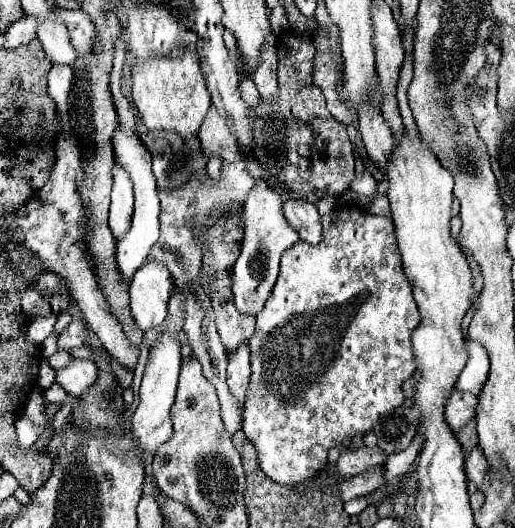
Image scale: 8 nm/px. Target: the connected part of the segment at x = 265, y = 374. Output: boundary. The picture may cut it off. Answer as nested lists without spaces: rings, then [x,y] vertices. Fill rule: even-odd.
[[[345,205],[333,211],[331,215],[323,217],[323,239],[319,245],[307,245],[303,241],[295,243],[291,249],[283,253],[281,259],[281,273],[277,277],[277,283],[267,299],[267,305],[263,311],[259,311],[257,317],[257,329],[251,335],[249,347],[251,347],[251,379],[247,387],[247,397],[243,405],[243,431],[247,439],[255,443],[255,449],[259,451],[259,465],[261,471],[271,477],[275,483],[281,485],[297,485],[305,479],[321,473],[327,467],[327,451],[333,445],[339,445],[345,437],[353,435],[365,435],[375,427],[375,423],[391,413],[395,407],[403,405],[403,391],[401,385],[405,379],[409,379],[415,373],[415,361],[413,361],[413,347],[411,347],[411,331],[419,325],[419,311],[417,303],[411,293],[411,283],[407,281],[403,267],[401,267],[401,255],[395,239],[395,227],[391,217],[379,217],[363,211],[355,205]]]

